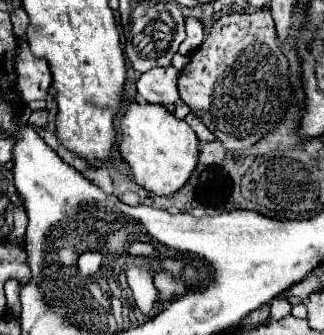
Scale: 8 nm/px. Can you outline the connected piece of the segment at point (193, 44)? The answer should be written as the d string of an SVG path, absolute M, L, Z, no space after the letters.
M186 18L186 40L180 44L180 54L196 50L204 42L204 28L196 18Z

